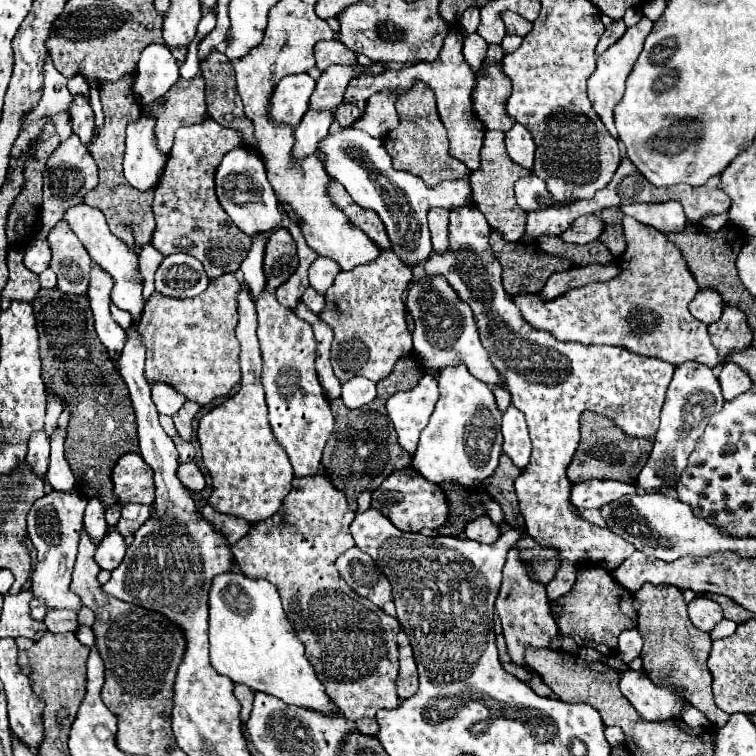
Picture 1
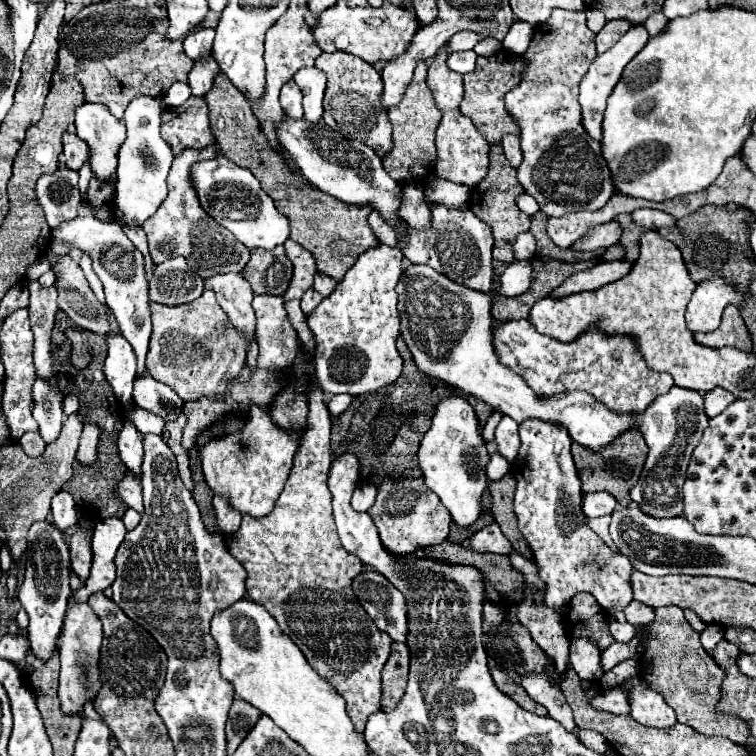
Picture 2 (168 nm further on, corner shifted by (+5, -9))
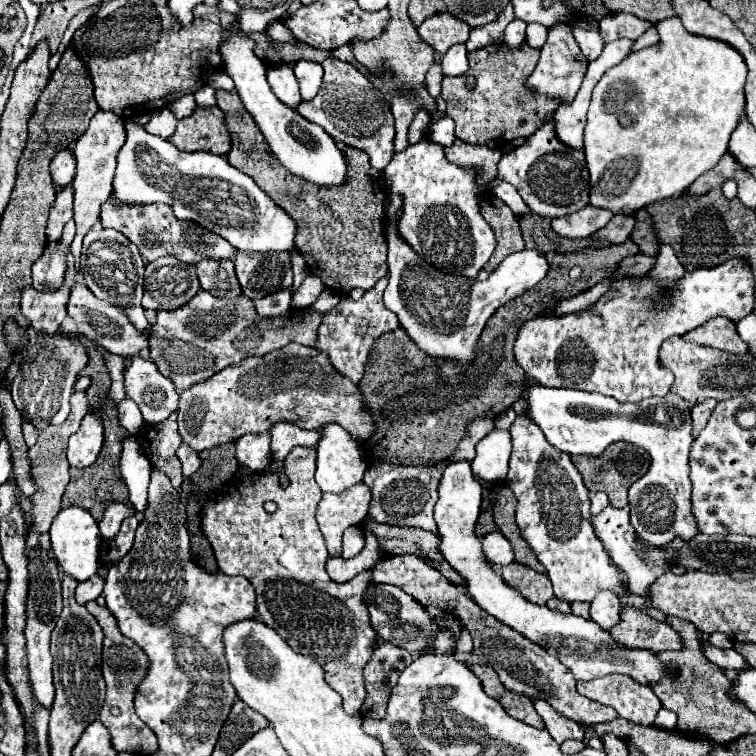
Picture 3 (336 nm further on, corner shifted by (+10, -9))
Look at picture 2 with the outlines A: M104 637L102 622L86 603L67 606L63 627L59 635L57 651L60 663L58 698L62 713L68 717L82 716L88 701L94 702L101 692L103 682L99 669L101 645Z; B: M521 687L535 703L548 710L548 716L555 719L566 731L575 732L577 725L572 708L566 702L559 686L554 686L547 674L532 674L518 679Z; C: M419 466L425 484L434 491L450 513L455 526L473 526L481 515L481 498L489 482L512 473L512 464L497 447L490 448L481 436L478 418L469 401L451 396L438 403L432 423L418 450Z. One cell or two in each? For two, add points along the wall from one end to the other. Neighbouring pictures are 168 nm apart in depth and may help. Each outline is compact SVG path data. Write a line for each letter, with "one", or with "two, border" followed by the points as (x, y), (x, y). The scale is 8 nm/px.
A: one
B: one
C: two, border (490, 448), (484, 465), (485, 476), (489, 481)

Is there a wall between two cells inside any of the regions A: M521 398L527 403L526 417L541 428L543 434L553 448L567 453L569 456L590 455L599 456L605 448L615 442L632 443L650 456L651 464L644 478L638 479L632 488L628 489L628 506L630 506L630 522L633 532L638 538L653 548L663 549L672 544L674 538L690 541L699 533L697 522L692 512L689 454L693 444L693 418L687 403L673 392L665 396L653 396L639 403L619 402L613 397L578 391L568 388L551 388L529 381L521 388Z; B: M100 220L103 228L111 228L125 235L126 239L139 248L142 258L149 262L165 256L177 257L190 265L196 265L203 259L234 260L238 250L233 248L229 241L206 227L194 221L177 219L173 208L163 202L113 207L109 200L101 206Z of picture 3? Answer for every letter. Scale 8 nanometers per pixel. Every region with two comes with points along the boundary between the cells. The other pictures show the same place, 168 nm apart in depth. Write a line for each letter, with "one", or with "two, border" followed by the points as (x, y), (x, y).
A: one
B: one

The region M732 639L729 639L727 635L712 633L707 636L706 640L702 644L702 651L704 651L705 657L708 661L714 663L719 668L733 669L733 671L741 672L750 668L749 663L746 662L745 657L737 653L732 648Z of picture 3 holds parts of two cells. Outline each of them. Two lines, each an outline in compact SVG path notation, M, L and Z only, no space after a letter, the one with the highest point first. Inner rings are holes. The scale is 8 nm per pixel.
M712 633L712 635L706 637L706 640L712 647L718 647L718 649L729 649L733 645L732 639L719 633Z
M705 640L702 644L702 651L704 651L705 657L708 661L714 663L719 668L733 669L733 671L741 672L750 668L749 663L746 662L745 657L737 653L735 649L718 649L718 647L712 647L710 643Z

